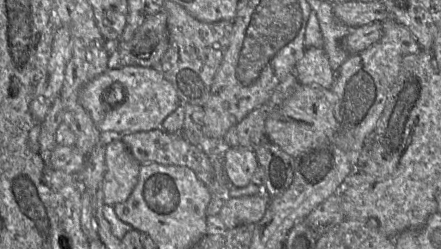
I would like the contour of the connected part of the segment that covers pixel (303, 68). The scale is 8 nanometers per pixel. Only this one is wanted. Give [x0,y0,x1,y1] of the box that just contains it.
[294,48,335,89]

